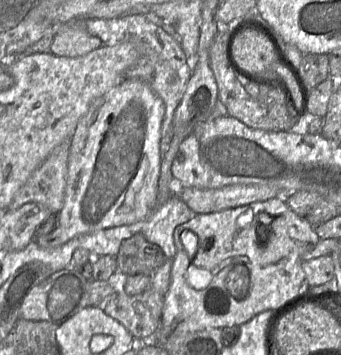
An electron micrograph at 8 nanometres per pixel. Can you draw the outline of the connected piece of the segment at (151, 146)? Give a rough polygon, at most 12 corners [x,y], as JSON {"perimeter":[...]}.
{"perimeter":[[125,78],[70,140],[57,248],[157,208],[165,104]]}

